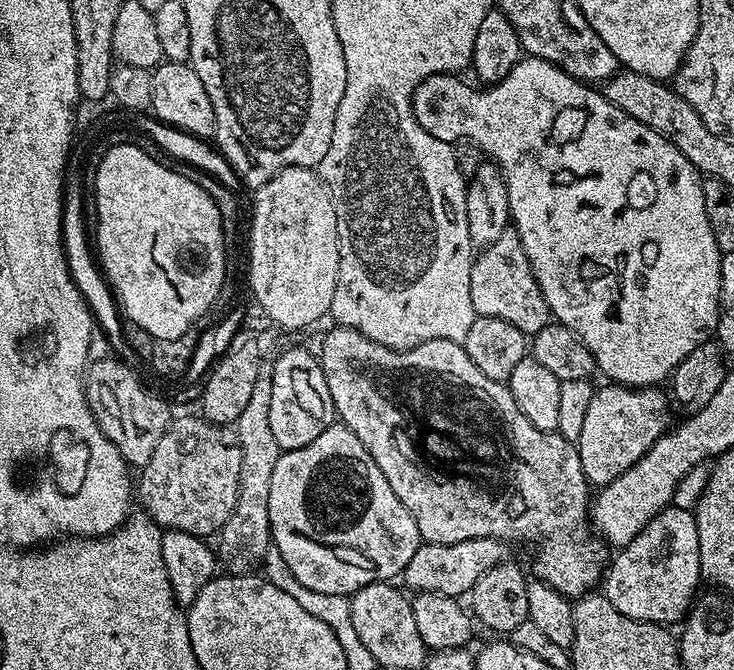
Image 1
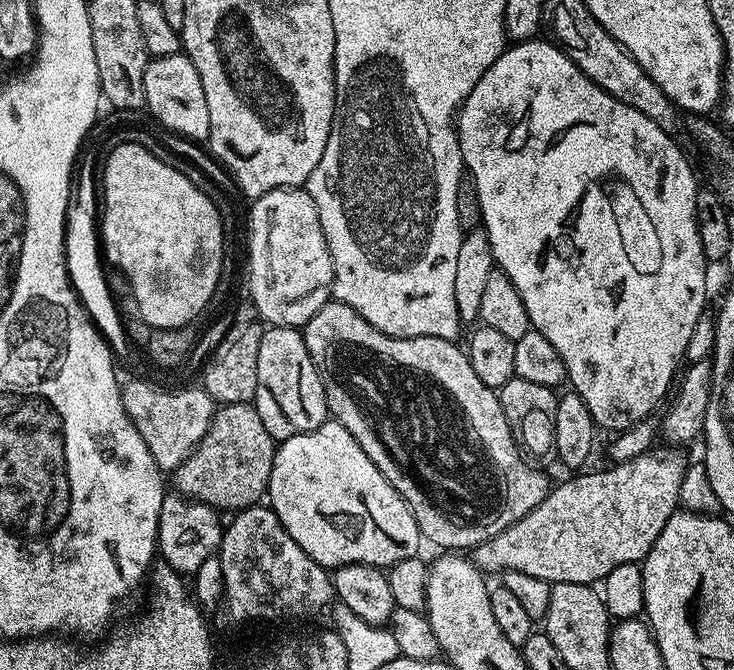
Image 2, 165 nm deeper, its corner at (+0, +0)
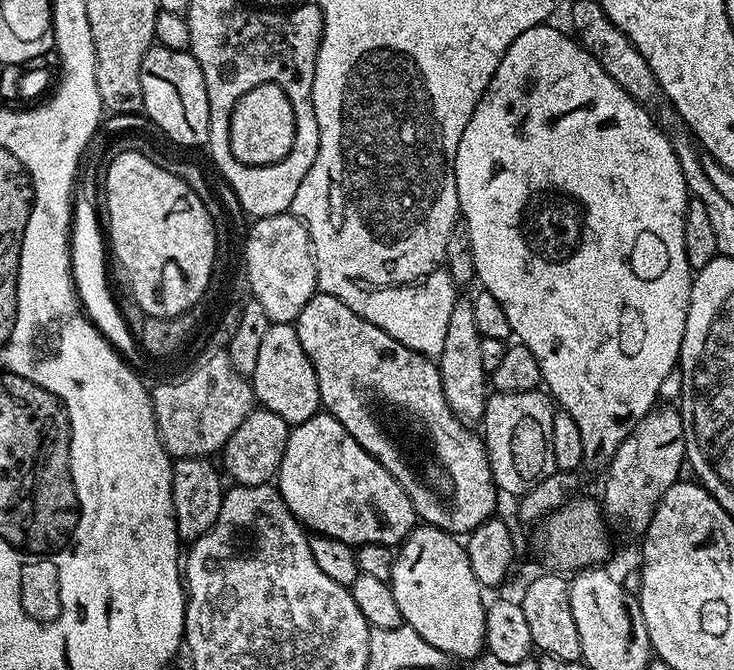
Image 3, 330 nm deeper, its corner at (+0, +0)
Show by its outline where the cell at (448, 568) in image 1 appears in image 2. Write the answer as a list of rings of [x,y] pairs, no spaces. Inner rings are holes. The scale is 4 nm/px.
[[[656,446],[640,457],[613,463],[605,472],[584,470],[569,475],[572,477],[562,481],[557,488],[555,485],[548,497],[530,510],[530,514],[518,518],[518,522],[506,526],[506,530],[471,549],[472,563],[488,574],[521,572],[534,574],[534,578],[547,580],[551,585],[562,582],[595,585],[604,581],[610,570],[643,561],[658,534],[662,534],[662,526],[666,526],[666,522],[670,522],[672,515],[681,507],[680,491],[684,488],[684,471],[688,464],[680,452],[683,451],[672,446]]]

